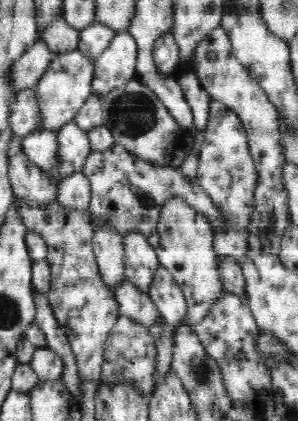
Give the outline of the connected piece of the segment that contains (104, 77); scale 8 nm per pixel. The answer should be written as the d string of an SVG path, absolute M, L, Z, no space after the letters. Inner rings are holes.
M116 32L110 45L94 58L93 95L104 95L123 87L136 77L136 40L126 32Z

